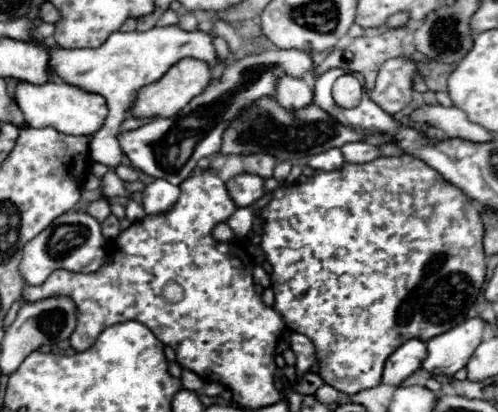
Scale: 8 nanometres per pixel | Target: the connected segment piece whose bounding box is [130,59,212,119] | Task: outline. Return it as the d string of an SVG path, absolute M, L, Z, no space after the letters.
M182 59L174 67L170 67L168 73L160 81L142 87L136 93L136 101L132 103L130 113L136 119L146 119L146 117L148 119L152 119L152 117L172 117L184 105L188 105L188 101L192 101L196 95L200 95L206 89L206 85L208 85L210 79L212 79L212 71L210 71L210 67L204 61Z

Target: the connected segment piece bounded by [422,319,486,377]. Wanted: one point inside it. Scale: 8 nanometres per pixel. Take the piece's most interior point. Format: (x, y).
(447, 353)

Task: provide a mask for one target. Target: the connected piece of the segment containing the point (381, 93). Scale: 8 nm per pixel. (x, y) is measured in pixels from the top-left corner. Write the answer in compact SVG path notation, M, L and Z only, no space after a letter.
M404 57L388 59L376 79L376 87L368 93L380 109L388 115L400 113L412 99L412 75L416 73L416 63Z

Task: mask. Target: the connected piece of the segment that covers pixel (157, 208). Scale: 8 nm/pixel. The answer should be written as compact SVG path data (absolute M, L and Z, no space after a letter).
M154 179L144 189L144 211L146 213L166 213L180 195L180 187L164 179Z

